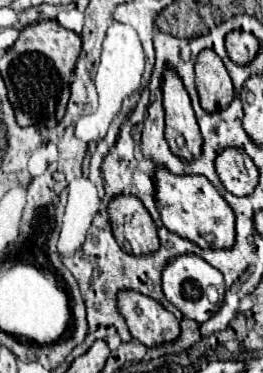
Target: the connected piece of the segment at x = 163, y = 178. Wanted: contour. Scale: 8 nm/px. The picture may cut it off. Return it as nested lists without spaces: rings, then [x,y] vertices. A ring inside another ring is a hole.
[[[157,168],[155,172],[155,200],[161,220],[169,232],[191,240],[199,248],[223,250],[235,244],[235,214],[221,194],[205,176],[173,176],[171,172]]]

